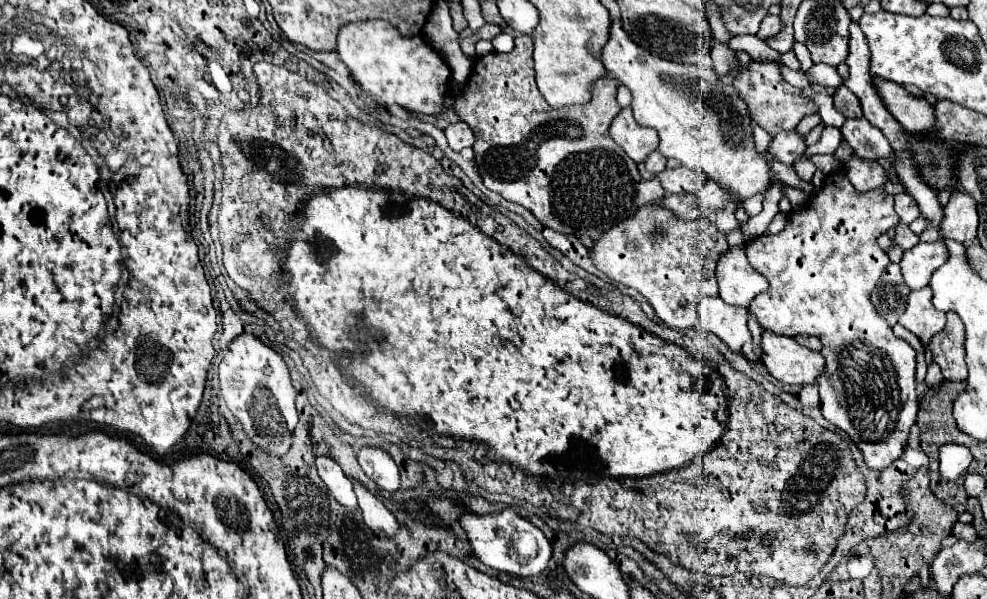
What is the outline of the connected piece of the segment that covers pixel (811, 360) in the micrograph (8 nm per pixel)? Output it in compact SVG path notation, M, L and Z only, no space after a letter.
M764 330L760 348L762 364L776 380L784 384L812 384L824 368L824 358L820 352L800 346L790 336L778 336L770 330Z

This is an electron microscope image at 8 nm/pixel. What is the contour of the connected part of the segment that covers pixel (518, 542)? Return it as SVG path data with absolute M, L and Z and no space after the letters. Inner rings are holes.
M510 508L496 512L496 514L486 514L486 516L480 516L474 512L464 512L458 516L458 524L466 532L472 552L480 558L482 564L486 564L494 570L512 572L522 578L530 578L530 576L544 572L548 566L548 560L552 554L552 546L550 546L548 538L532 522L524 520Z

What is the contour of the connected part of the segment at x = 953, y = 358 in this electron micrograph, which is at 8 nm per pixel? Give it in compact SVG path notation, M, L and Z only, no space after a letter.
M948 312L946 328L934 336L930 342L930 350L934 354L936 364L940 364L946 380L966 380L968 370L964 362L964 324L958 314Z

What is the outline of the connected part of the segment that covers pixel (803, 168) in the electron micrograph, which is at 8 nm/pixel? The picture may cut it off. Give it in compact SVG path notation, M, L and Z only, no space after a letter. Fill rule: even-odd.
M806 158L796 160L796 162L794 162L794 170L796 170L796 174L798 174L802 180L806 180L806 182L810 182L812 176L814 176L814 172L816 172L814 164L810 164L810 160L806 160Z

